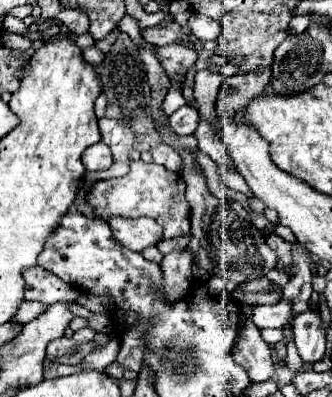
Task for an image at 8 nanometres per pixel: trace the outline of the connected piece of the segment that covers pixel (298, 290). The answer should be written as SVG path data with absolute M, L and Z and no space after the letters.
M301 244L293 246L293 262L295 266L291 268L291 278L283 286L283 296L293 300L293 316L299 312L305 312L309 308L309 300L313 294L311 288L311 270L309 270L309 260L311 254L301 248Z

